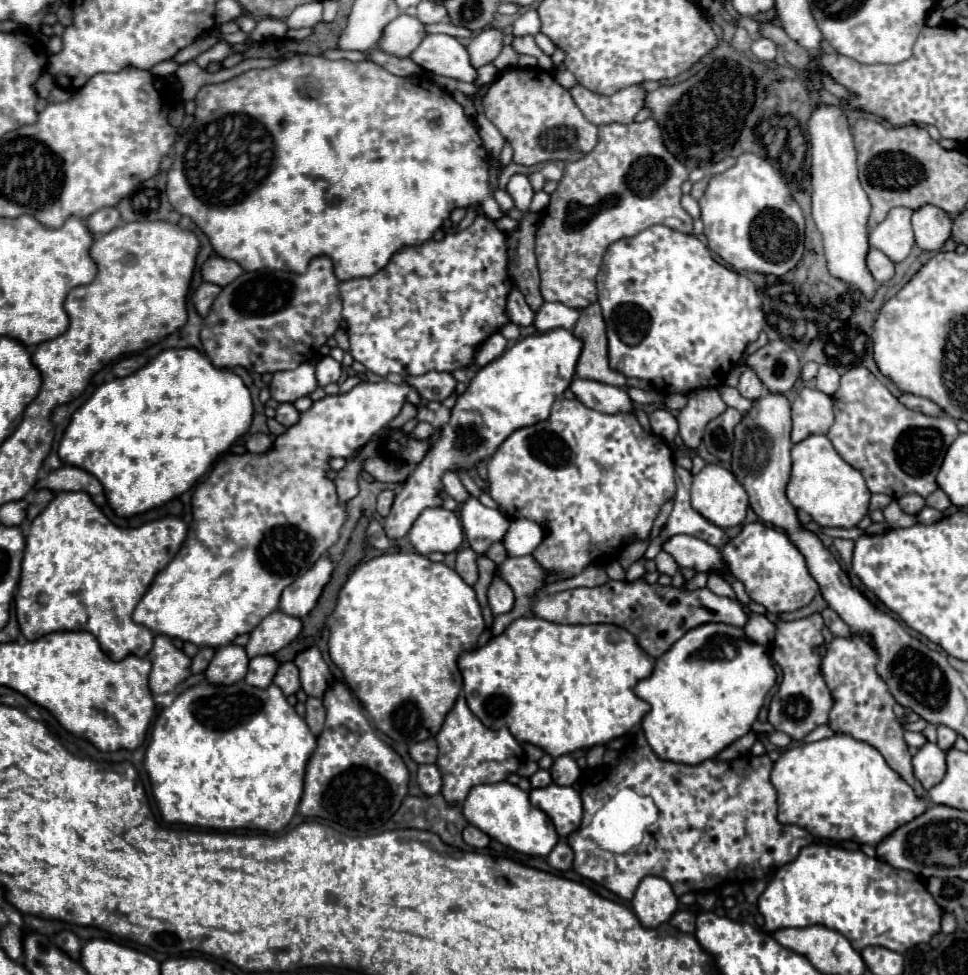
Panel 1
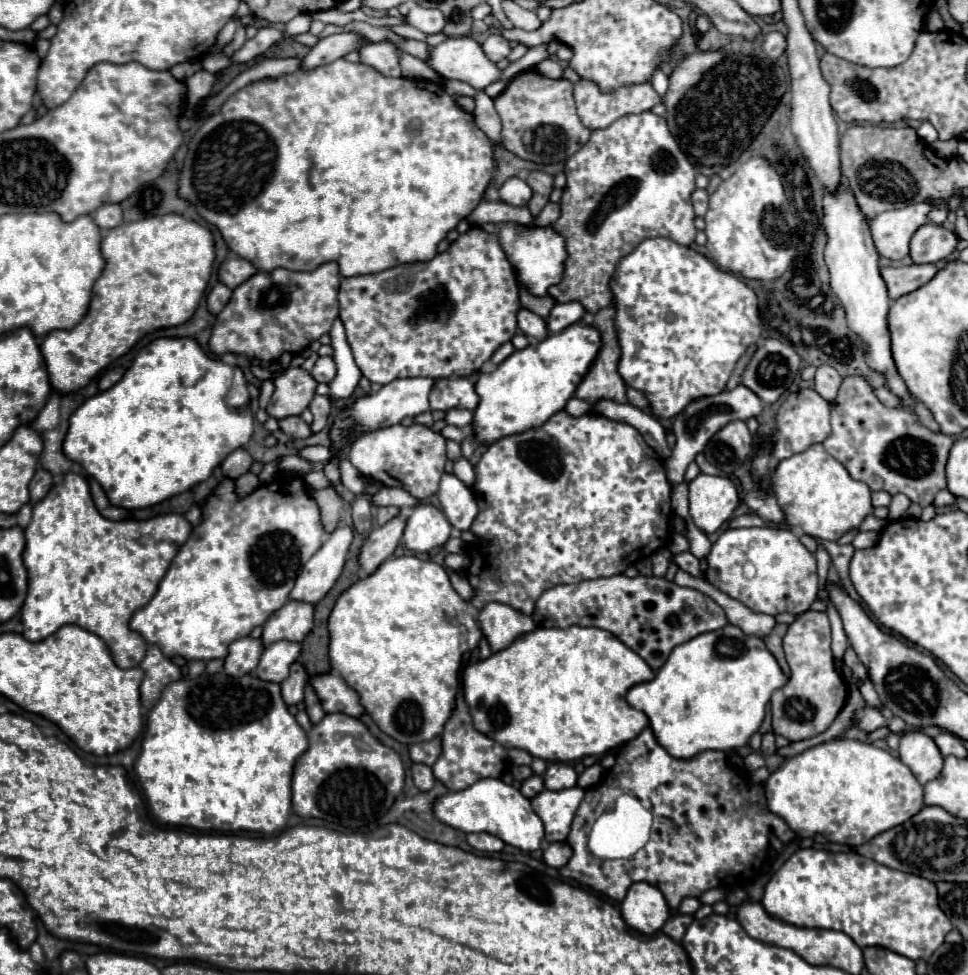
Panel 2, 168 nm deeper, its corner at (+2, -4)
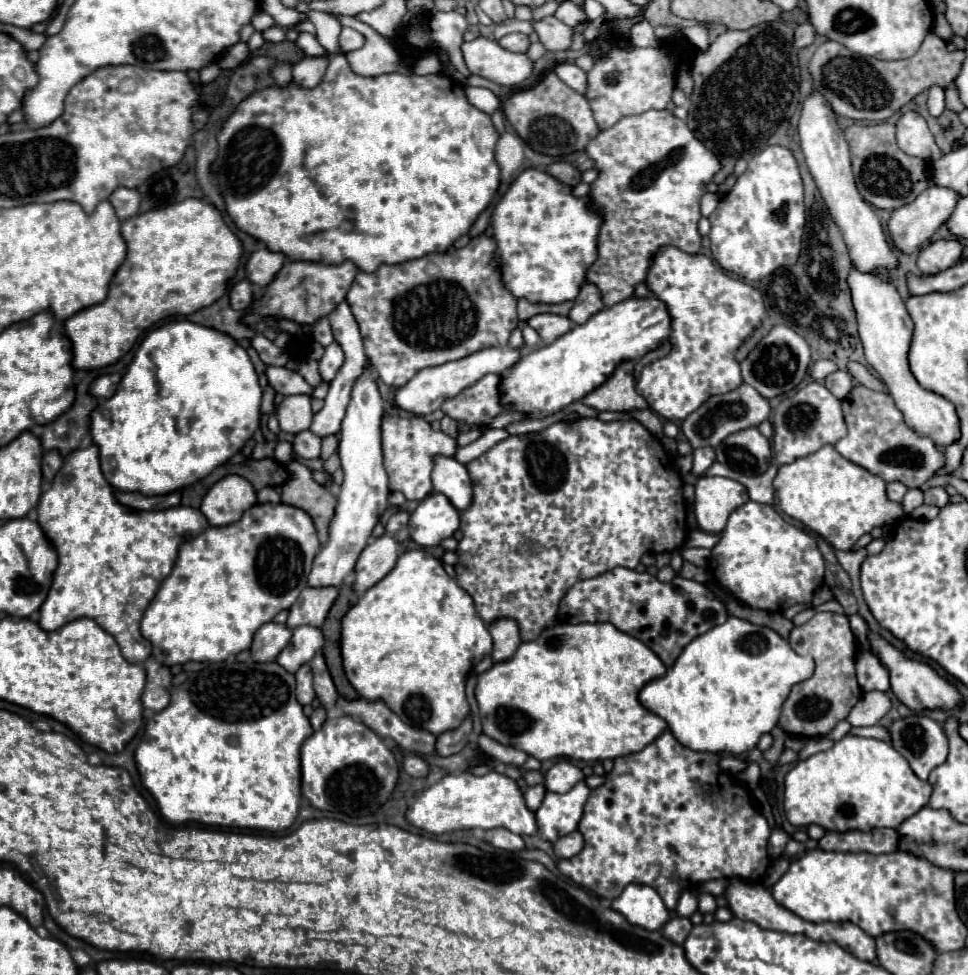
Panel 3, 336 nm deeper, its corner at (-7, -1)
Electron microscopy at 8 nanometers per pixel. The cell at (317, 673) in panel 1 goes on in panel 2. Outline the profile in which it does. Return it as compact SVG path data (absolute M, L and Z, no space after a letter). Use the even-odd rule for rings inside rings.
M336 674L314 676L310 678L310 684L314 686L326 714L342 712L352 718L364 716L366 710L360 706L360 696L352 688L348 688L348 684L340 676Z

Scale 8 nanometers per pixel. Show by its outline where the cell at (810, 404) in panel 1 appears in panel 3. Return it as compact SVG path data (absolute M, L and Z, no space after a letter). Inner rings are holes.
M817 381L807 383L795 395L789 395L779 403L773 415L773 427L773 451L779 463L793 463L799 457L819 451L823 445L835 445L847 435L839 399L835 399L829 389Z

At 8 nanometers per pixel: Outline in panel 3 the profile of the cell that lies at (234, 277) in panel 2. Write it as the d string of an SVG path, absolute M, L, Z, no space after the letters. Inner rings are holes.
M257 249L245 263L245 273L247 273L247 279L253 283L253 285L259 285L259 287L265 287L273 281L275 273L283 267L285 263L285 257L281 253L271 253L269 249Z

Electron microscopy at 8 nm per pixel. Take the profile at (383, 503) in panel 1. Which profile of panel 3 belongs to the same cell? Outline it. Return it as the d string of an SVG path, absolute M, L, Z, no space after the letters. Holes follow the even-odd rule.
M399 509L395 515L391 515L391 517L389 517L389 521L387 521L387 525L385 525L387 533L389 533L389 535L397 535L403 527L407 527L407 525L409 525L409 517L411 517L411 513L409 513L409 511Z

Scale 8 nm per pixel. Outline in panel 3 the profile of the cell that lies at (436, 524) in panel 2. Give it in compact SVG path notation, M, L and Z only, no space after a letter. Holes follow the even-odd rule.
M441 493L427 495L411 513L409 535L421 547L435 547L461 525L459 511Z

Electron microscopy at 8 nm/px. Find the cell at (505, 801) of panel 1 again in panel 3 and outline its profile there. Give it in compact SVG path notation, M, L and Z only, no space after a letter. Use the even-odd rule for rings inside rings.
M491 771L481 777L471 773L445 775L441 781L433 783L429 789L417 795L407 817L415 827L421 827L435 835L457 829L495 829L495 827L505 827L517 835L535 835L539 829L535 813L525 805L517 781L497 771Z

